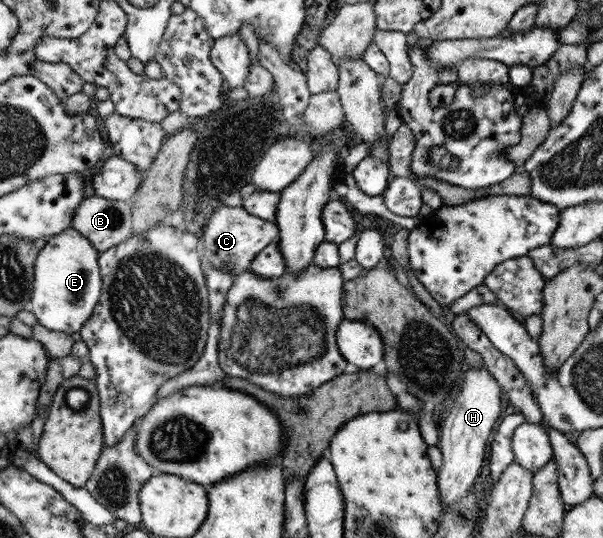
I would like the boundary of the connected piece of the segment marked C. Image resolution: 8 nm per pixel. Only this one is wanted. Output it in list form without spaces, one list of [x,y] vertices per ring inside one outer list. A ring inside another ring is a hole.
[[[223,204],[213,211],[200,235],[205,239],[205,256],[210,265],[232,274],[235,278],[248,270],[257,254],[267,245],[278,240],[278,226],[275,222],[264,221],[249,214],[242,206],[231,207]]]

